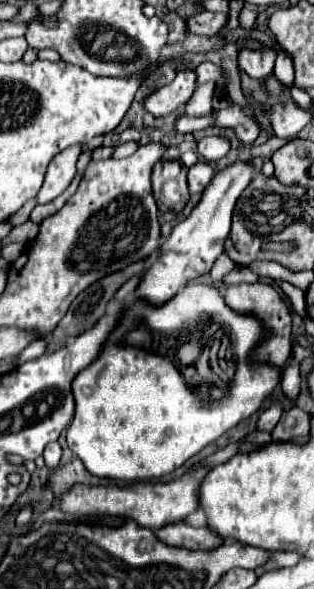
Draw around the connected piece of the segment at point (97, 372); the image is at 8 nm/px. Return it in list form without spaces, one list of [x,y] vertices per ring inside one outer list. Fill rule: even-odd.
[[[186,286],[180,294],[160,306],[154,306],[144,298],[134,298],[124,308],[116,328],[108,334],[106,344],[102,344],[100,356],[80,370],[72,382],[76,410],[66,440],[70,450],[94,476],[146,480],[176,470],[204,446],[216,442],[226,430],[258,412],[282,380],[282,368],[270,362],[250,360],[258,342],[262,342],[270,330],[262,326],[254,314],[230,310],[216,286]],[[210,320],[228,326],[230,340],[234,342],[234,356],[238,358],[238,374],[234,374],[228,394],[218,402],[202,402],[186,386],[174,362],[156,354],[158,350],[148,348],[152,336],[170,336],[190,324],[194,326]]]

